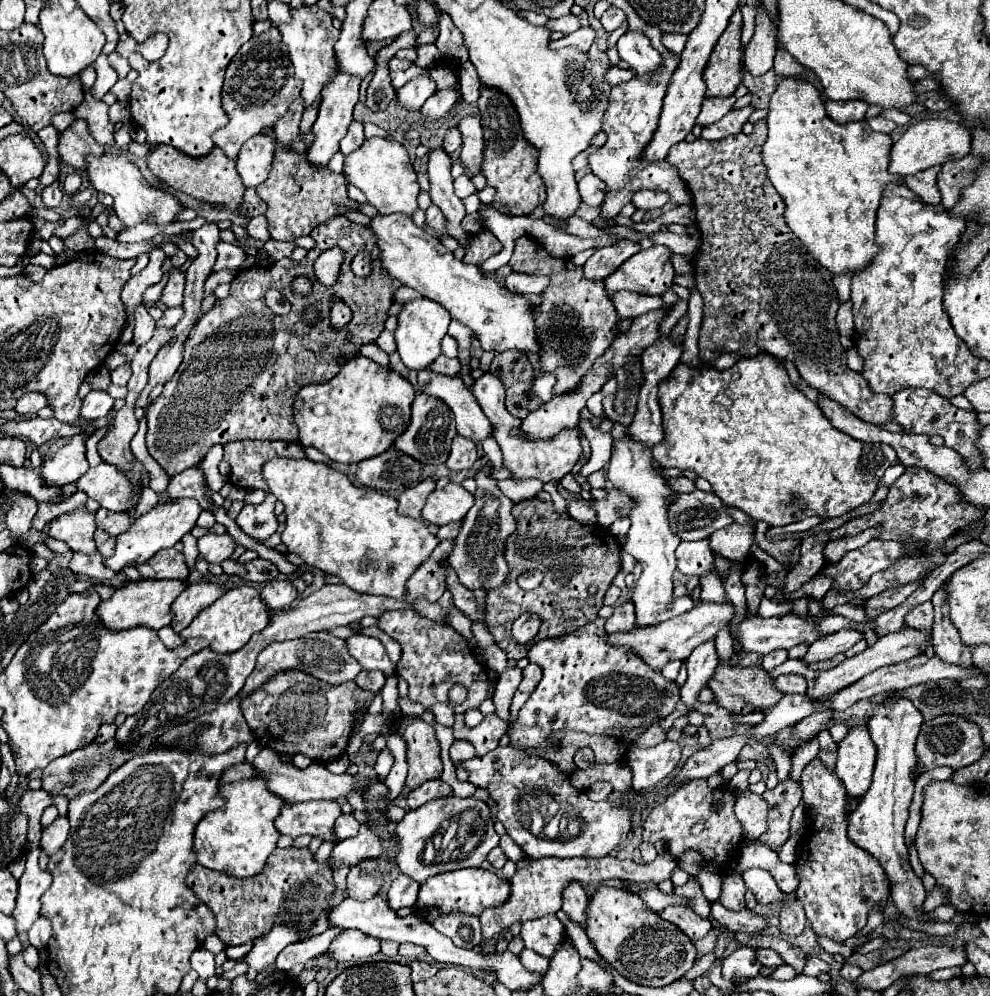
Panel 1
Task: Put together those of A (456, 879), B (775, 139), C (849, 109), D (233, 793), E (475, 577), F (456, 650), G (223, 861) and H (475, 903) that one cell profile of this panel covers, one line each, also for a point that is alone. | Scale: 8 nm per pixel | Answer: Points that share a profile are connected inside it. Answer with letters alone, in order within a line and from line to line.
A H
B
C
D G
E
F

